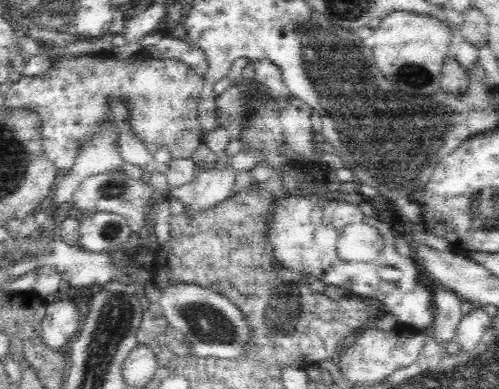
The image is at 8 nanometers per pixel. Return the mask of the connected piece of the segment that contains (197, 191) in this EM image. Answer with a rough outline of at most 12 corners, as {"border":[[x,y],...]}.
{"border":[[222,152],[191,182],[168,189],[191,211],[232,196],[237,172]]}

